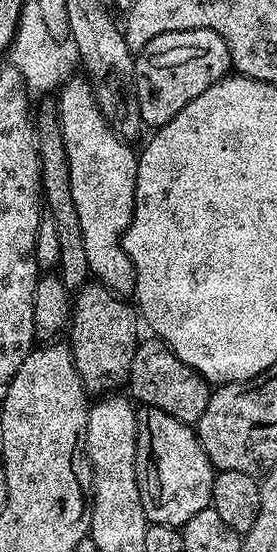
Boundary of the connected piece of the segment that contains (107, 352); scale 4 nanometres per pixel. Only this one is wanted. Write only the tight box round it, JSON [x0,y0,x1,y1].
[68,281,140,393]

